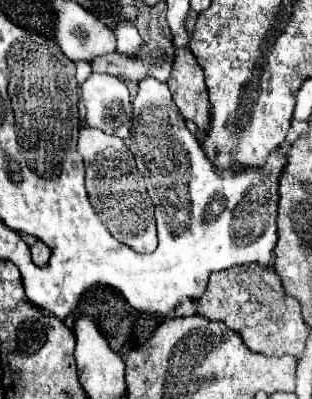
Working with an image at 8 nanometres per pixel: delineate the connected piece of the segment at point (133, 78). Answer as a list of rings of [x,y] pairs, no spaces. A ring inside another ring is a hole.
[[[150,20],[148,40],[138,50],[136,56],[128,56],[120,52],[98,56],[96,60],[92,60],[92,70],[98,74],[118,76],[130,82],[140,82],[148,76],[166,82],[170,78],[174,52],[176,46],[170,42],[162,26],[156,20]]]

